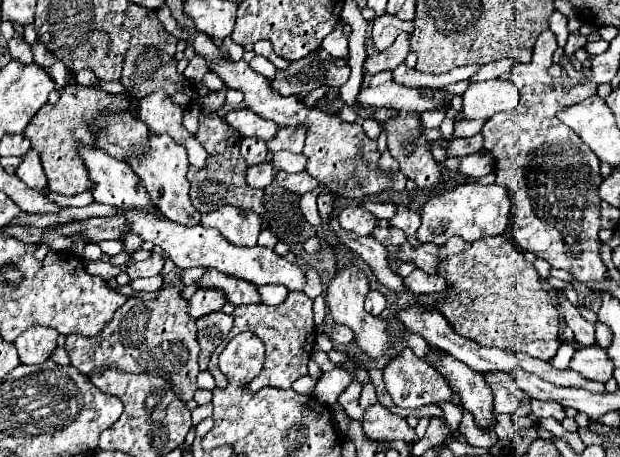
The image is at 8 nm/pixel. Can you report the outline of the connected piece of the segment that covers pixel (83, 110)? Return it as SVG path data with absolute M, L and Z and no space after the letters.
M66 85L62 89L62 97L56 105L46 103L38 115L28 123L24 135L30 139L32 149L36 149L42 157L42 165L48 177L48 189L60 195L78 195L82 191L92 191L92 183L88 179L88 171L78 155L76 143L90 143L94 145L94 137L90 135L90 129L86 123L98 115L98 111L104 111L106 107L126 107L132 115L136 115L136 109L130 105L130 101L122 95L110 95L96 87L82 87L82 85Z

